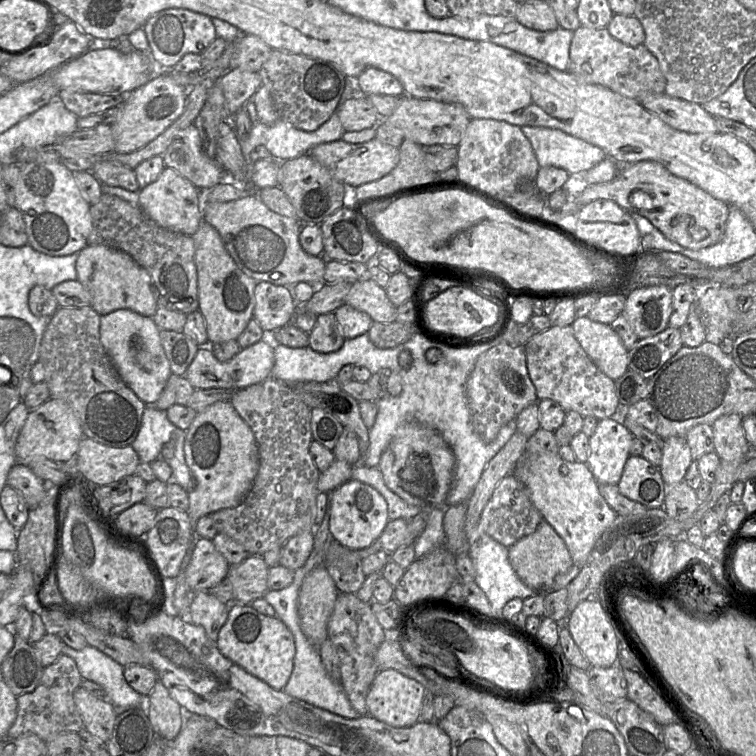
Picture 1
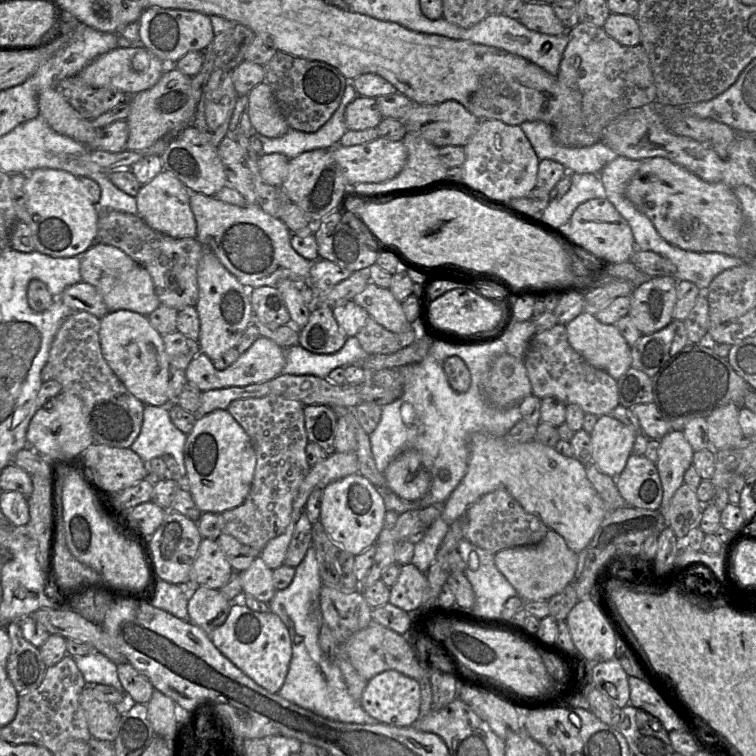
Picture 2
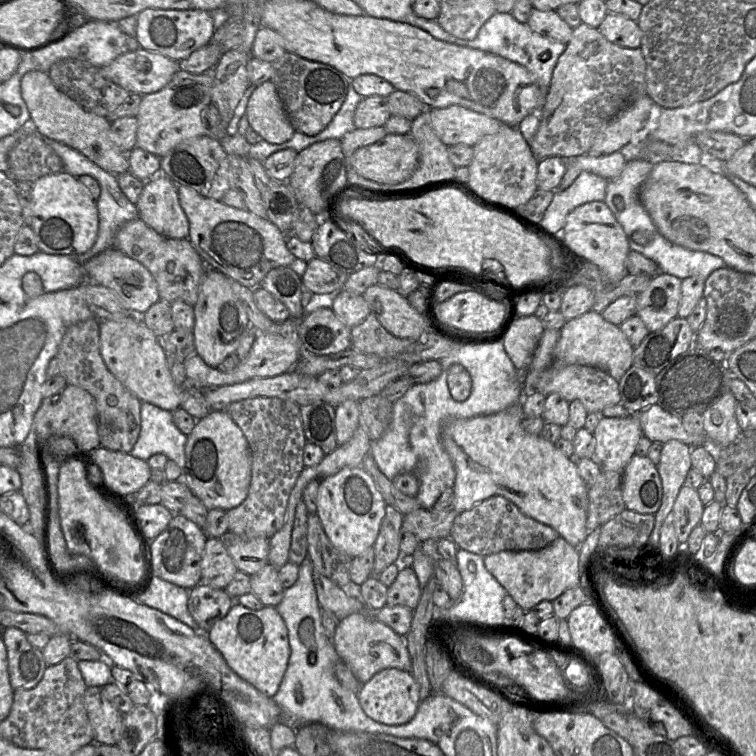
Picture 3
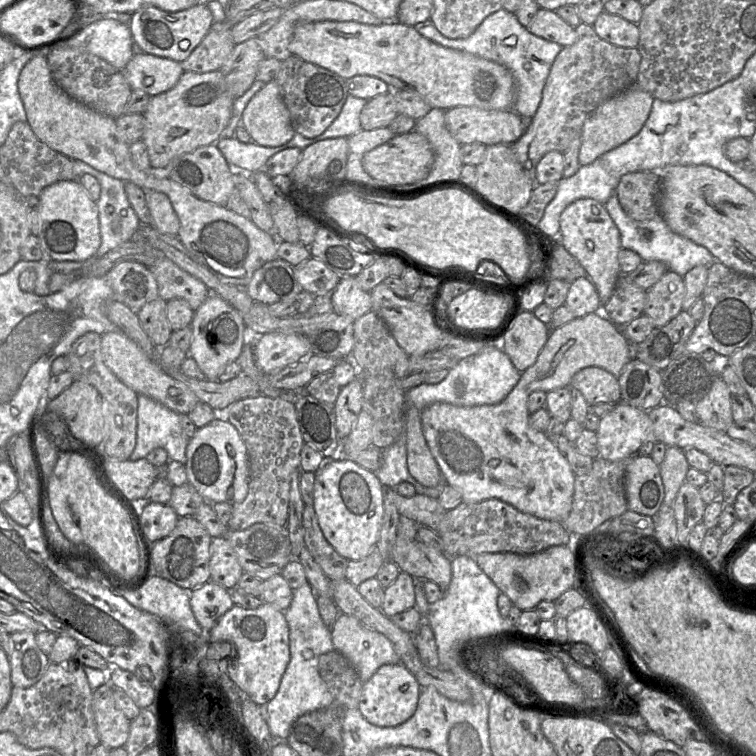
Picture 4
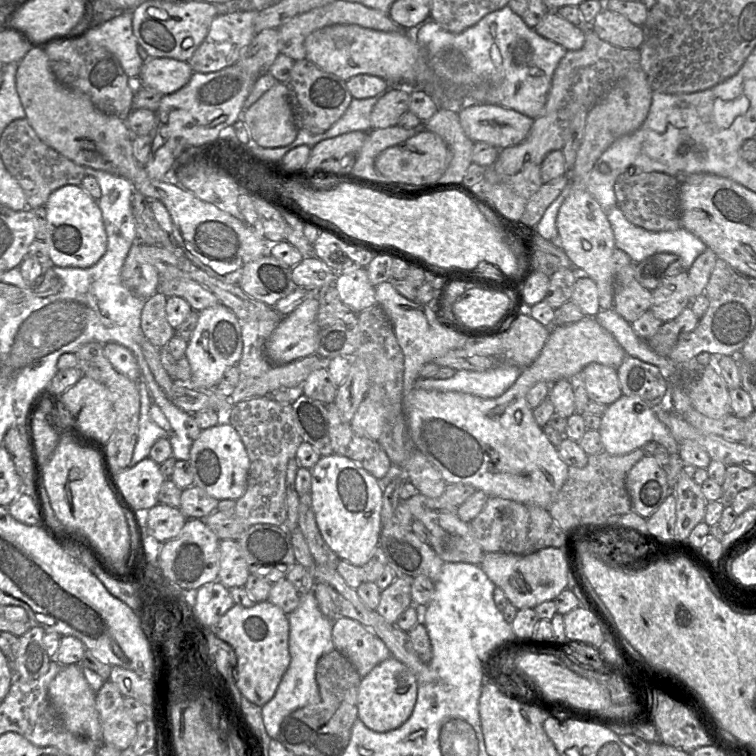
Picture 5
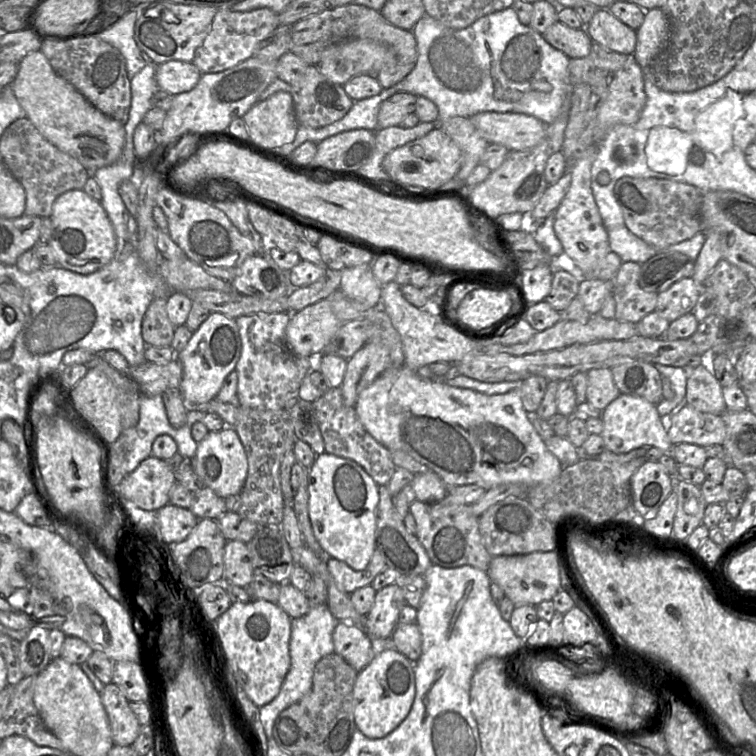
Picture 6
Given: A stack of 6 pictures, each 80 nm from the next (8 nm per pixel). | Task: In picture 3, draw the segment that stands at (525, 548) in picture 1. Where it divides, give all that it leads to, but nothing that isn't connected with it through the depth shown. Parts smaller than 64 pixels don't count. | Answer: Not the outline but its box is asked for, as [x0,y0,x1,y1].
[484,536,580,611]

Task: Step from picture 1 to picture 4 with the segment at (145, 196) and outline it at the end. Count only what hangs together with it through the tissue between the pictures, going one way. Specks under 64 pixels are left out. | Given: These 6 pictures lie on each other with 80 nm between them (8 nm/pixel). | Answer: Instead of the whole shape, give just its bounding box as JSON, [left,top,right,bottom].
[145,191,180,236]

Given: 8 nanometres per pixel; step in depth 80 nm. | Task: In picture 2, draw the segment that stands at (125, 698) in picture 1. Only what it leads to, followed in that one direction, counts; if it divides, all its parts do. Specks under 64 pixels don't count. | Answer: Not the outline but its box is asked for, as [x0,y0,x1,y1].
[72,651,124,692]

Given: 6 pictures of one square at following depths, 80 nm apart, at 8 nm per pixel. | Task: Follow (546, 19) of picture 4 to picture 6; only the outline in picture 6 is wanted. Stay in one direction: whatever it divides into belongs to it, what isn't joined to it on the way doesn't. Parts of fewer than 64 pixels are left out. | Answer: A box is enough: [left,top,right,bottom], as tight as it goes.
[542,20,593,59]

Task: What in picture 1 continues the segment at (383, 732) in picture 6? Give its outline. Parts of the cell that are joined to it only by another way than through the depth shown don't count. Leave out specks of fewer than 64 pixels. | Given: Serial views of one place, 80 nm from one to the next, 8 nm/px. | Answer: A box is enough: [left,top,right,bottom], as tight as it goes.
[366,669,426,727]

